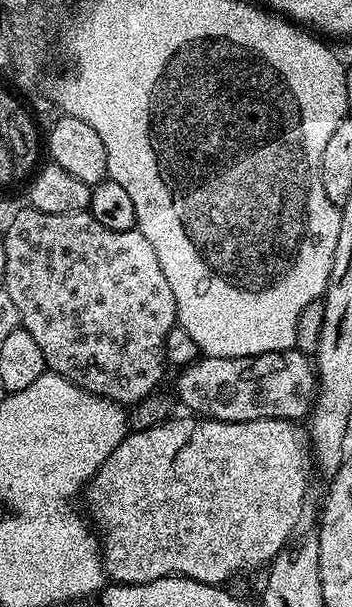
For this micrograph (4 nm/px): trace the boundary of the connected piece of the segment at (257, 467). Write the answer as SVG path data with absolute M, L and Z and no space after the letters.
M172 417L166 423L157 425L153 429L132 430L131 435L124 434L120 438L117 449L113 449L113 453L105 457L105 461L99 466L97 473L85 488L88 511L86 514L101 540L103 569L106 578L112 584L148 583L170 575L180 575L186 579L212 585L226 584L228 582L226 579L231 579L242 571L255 571L258 567L266 568L271 560L277 557L279 550L291 540L292 535L295 534L295 528L304 518L303 506L307 503L307 482L311 479L311 467L313 471L313 456L309 450L306 434L300 428L298 431L295 428L298 426L292 420L262 419L248 423L226 423L206 417L187 418L191 419Z

